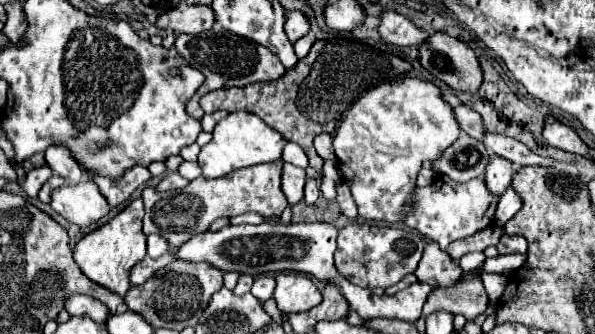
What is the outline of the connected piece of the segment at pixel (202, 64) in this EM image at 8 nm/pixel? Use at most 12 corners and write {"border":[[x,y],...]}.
{"border":[[214,28],[180,34],[176,52],[206,80],[186,102],[220,88],[272,82],[280,60],[254,40]]}

